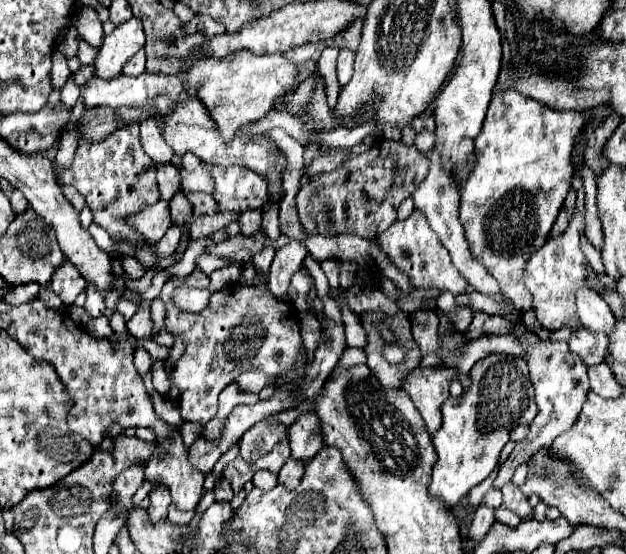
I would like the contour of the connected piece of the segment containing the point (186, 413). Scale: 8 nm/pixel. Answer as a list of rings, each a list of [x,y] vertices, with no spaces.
[[[194,270],[186,280],[172,278],[164,284],[160,298],[166,304],[165,326],[173,335],[183,335],[186,352],[176,362],[174,384],[180,388],[180,414],[184,422],[208,424],[218,410],[218,394],[232,382],[236,370],[256,366],[266,372],[292,370],[304,348],[298,314],[292,304],[274,298],[260,286],[230,284],[210,296],[210,304],[200,314],[180,310],[172,300],[172,290],[180,286],[206,288],[208,276]]]

